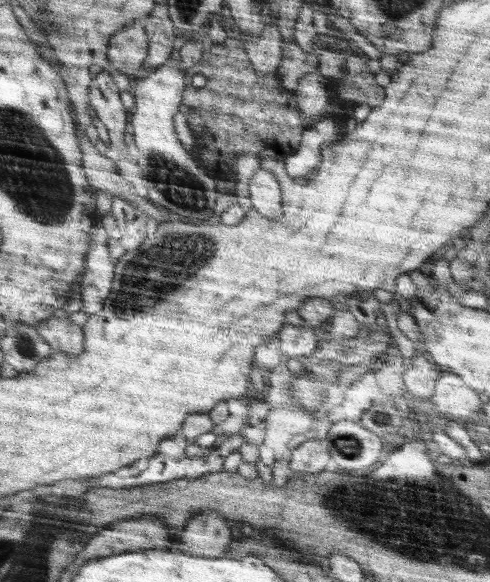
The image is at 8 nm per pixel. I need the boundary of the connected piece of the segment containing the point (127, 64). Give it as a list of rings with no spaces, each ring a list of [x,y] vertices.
[[[137,21],[114,36],[109,56],[116,67],[136,77],[147,62],[150,48],[151,41],[145,21]]]

